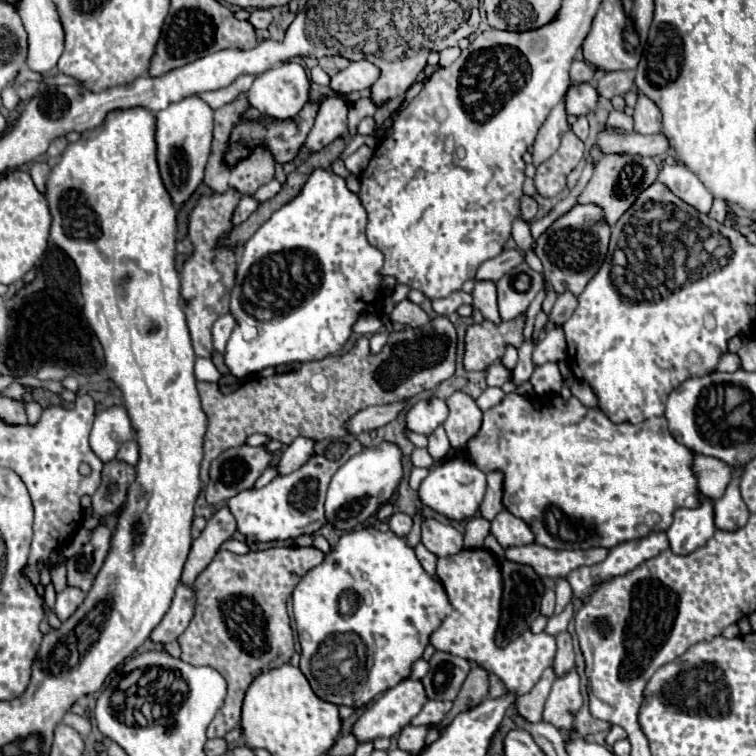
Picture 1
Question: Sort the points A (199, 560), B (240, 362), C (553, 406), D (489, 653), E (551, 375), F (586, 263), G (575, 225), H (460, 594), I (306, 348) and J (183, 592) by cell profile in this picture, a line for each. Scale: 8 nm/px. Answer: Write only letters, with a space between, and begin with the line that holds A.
A
B I
C
D H
E
F G
J

